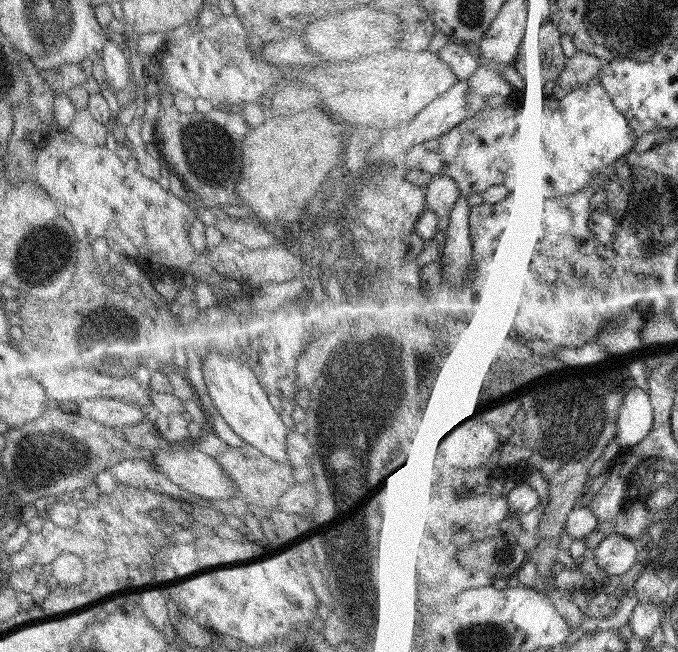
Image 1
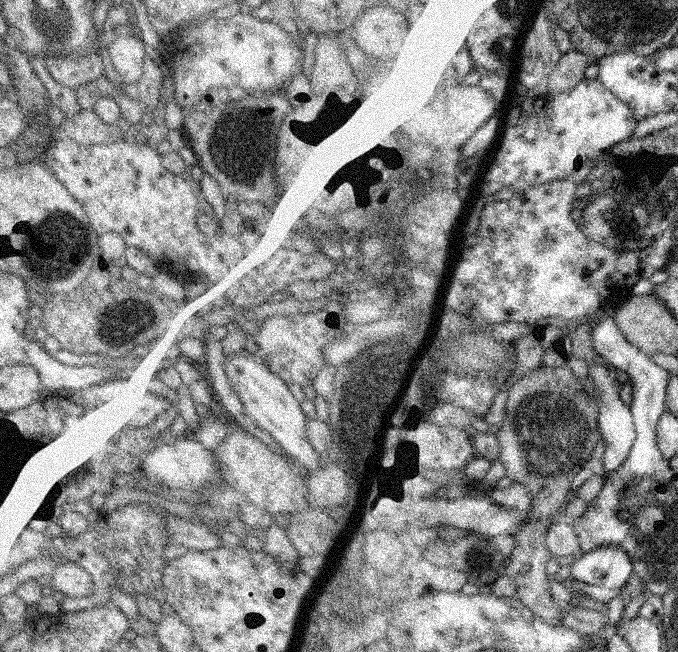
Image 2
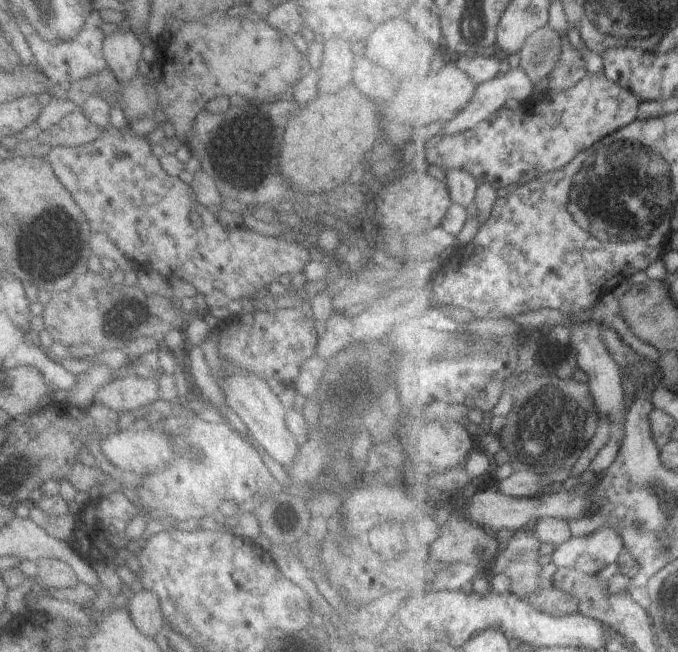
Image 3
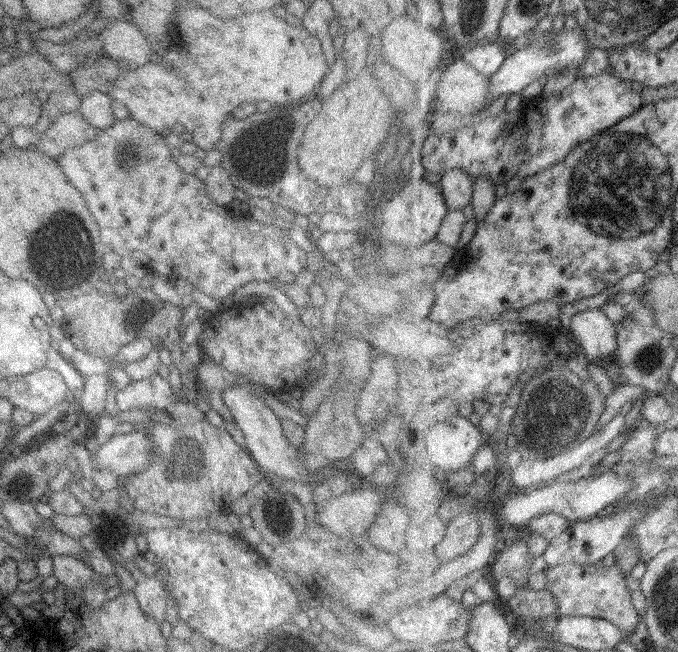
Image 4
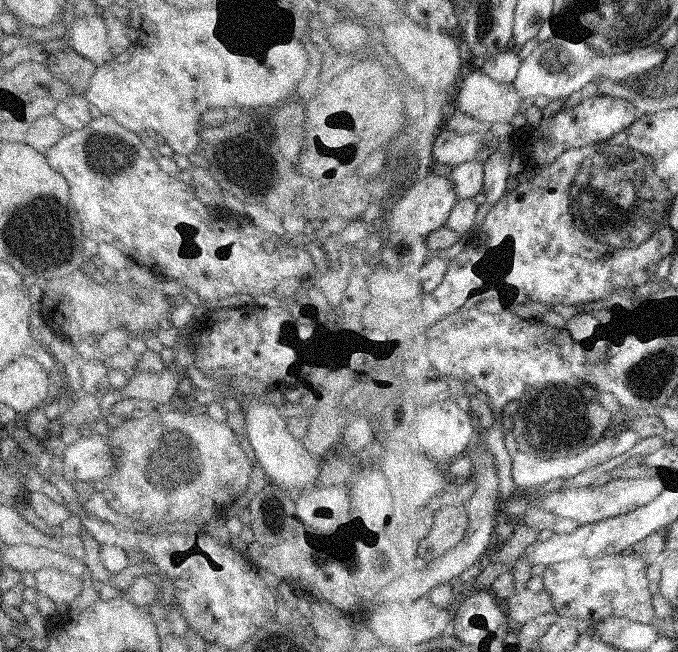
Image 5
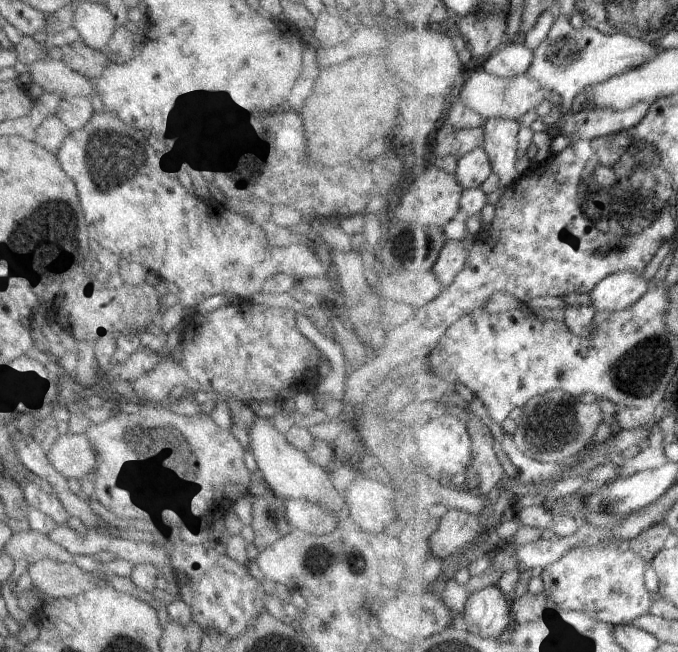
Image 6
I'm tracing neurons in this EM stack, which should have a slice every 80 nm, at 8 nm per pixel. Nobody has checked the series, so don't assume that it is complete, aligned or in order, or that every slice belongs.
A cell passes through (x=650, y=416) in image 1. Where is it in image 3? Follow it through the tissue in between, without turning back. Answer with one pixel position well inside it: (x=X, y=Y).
(x=593, y=355)

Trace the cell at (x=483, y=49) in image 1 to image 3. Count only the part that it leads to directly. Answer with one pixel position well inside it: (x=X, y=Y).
(x=528, y=12)

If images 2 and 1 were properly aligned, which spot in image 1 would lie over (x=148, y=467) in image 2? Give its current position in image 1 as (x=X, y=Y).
(x=133, y=461)

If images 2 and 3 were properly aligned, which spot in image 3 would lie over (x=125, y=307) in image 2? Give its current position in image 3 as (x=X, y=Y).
(x=119, y=306)

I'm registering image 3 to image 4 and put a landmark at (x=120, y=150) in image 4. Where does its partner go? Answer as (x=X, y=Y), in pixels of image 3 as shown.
(x=109, y=149)

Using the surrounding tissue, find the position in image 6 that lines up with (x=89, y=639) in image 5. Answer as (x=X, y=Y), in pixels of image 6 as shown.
(x=88, y=633)

